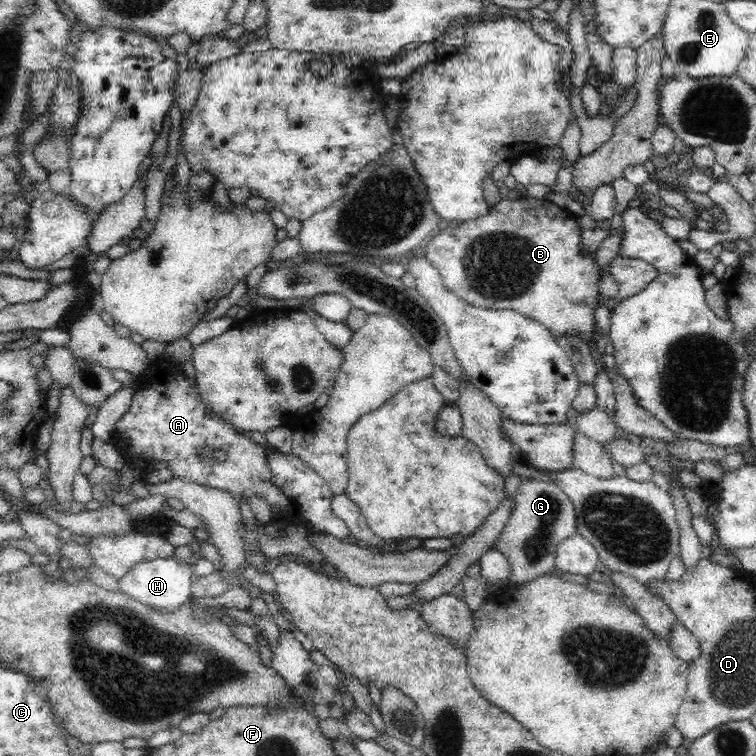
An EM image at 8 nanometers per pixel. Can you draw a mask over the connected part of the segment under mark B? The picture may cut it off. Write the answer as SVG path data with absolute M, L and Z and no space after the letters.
M522 195L518 201L510 202L504 196L504 200L486 211L484 216L462 222L456 228L436 231L427 246L425 258L440 273L446 288L462 300L485 309L514 309L544 324L556 336L576 333L589 342L595 331L593 312L598 279L595 262L581 255L582 230L576 219L547 199L534 201Z

